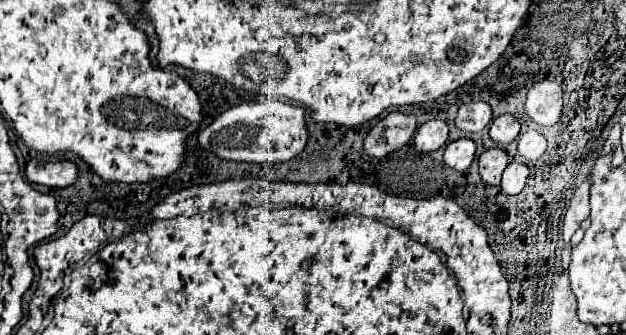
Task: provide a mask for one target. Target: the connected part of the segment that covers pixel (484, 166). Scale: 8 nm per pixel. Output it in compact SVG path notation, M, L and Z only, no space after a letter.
M502 148L484 150L478 158L480 176L486 184L500 184L500 178L506 166L508 166L508 152Z

